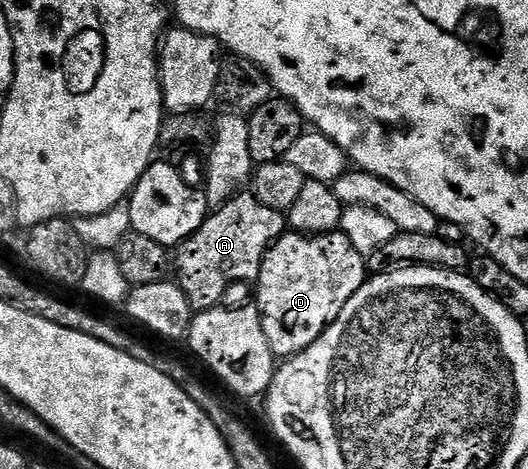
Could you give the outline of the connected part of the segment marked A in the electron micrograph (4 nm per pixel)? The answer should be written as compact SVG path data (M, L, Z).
M240 192L228 199L219 208L213 209L205 218L204 223L195 230L191 236L180 243L174 254L174 270L180 273L178 282L186 291L188 302L193 311L211 310L221 305L224 289L235 282L248 282L259 279L260 266L264 262L264 254L268 247L285 233L286 218L283 213L274 208L266 208L251 192Z

